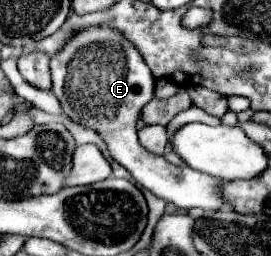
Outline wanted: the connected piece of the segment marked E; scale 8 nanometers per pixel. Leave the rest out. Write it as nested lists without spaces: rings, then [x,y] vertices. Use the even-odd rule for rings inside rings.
[[[107,25],[79,31],[59,55],[51,57],[53,93],[59,99],[63,113],[101,135],[109,155],[123,165],[133,179],[153,195],[173,203],[175,207],[189,209],[221,209],[225,203],[219,197],[219,179],[199,173],[189,167],[175,167],[163,157],[147,153],[137,141],[137,121],[141,109],[153,99],[155,79],[139,57],[139,51]]]

